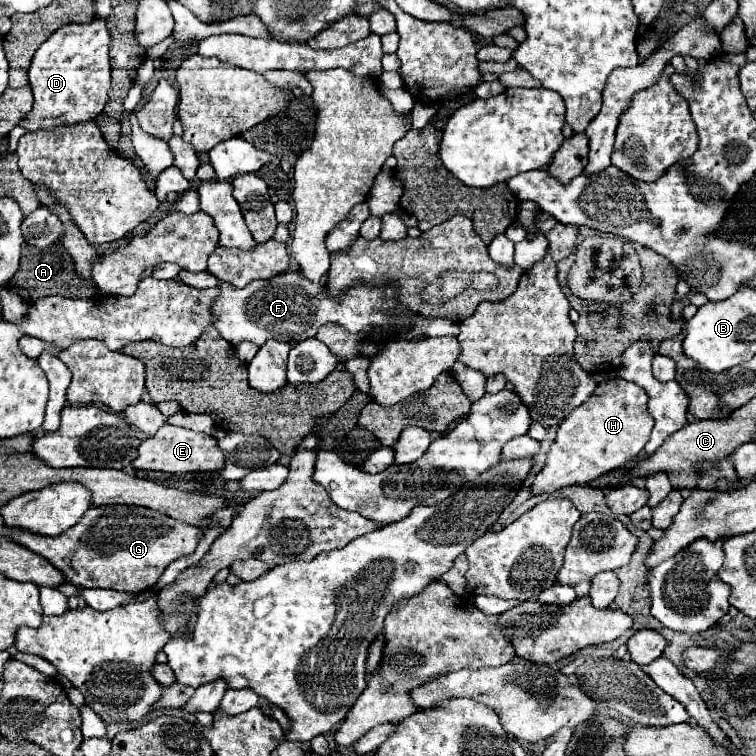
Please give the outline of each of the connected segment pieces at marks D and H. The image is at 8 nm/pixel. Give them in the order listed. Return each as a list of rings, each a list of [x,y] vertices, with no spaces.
[[[99,16],[89,24],[67,24],[55,30],[51,38],[37,48],[31,60],[29,84],[35,104],[23,118],[21,126],[25,130],[49,130],[59,124],[93,120],[103,110],[111,86],[109,44],[109,30],[105,28],[105,20]]]
[[[613,378],[597,384],[595,392],[575,412],[567,414],[557,428],[557,438],[547,452],[543,470],[535,476],[529,494],[531,496],[553,496],[561,488],[573,484],[589,484],[605,472],[621,468],[649,442],[653,430],[653,418],[647,412],[647,392],[623,378]]]

